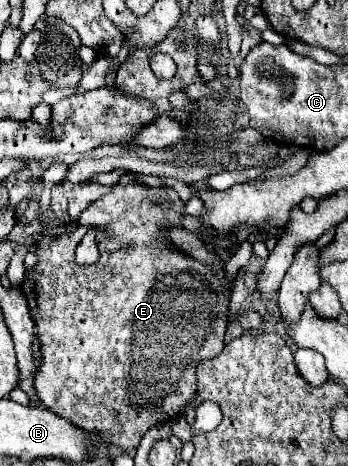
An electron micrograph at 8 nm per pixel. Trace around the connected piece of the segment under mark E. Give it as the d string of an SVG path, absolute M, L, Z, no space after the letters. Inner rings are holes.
M105 194L101 196L99 200L95 200L93 204L89 204L79 220L77 220L77 228L75 232L71 234L61 234L61 236L51 236L51 238L43 238L39 244L37 244L37 266L35 270L27 270L25 274L25 282L23 282L23 294L29 302L29 312L31 312L31 318L35 322L35 328L37 328L37 334L39 334L39 340L43 344L43 364L35 376L35 394L39 398L39 402L49 408L51 412L55 412L57 416L69 420L71 424L87 430L87 432L97 432L101 434L109 444L115 444L115 446L121 446L123 450L127 448L137 448L143 434L157 426L159 422L167 422L179 414L183 414L187 402L193 400L195 396L195 390L197 390L197 380L195 380L195 368L199 362L203 360L211 360L215 356L221 354L223 346L225 346L225 328L227 328L227 316L229 316L229 300L231 300L231 288L233 288L233 282L227 280L227 272L225 272L225 260L219 258L221 264L205 264L205 262L199 262L195 260L193 256L189 256L187 252L179 250L169 234L167 234L167 228L165 224L169 222L177 222L181 224L183 220L183 208L185 208L185 202L175 196L175 206L169 210L169 212L161 212L159 208L155 208L151 202L147 204L141 204L141 206L133 206L131 202L127 200L121 200L121 198L115 198L113 194ZM89 230L95 230L97 232L97 246L99 246L99 262L95 266L79 266L73 258L75 258L75 248L77 244L81 242L83 234L87 234Z

